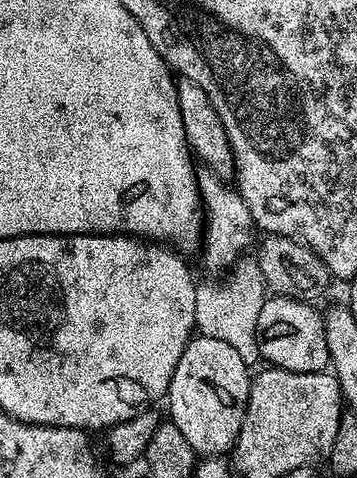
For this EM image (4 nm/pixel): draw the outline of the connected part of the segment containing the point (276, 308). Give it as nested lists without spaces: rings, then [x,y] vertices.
[[[271,296],[257,316],[256,338],[264,363],[289,372],[317,374],[328,369],[331,357],[325,340],[324,319],[306,301],[295,296]]]

